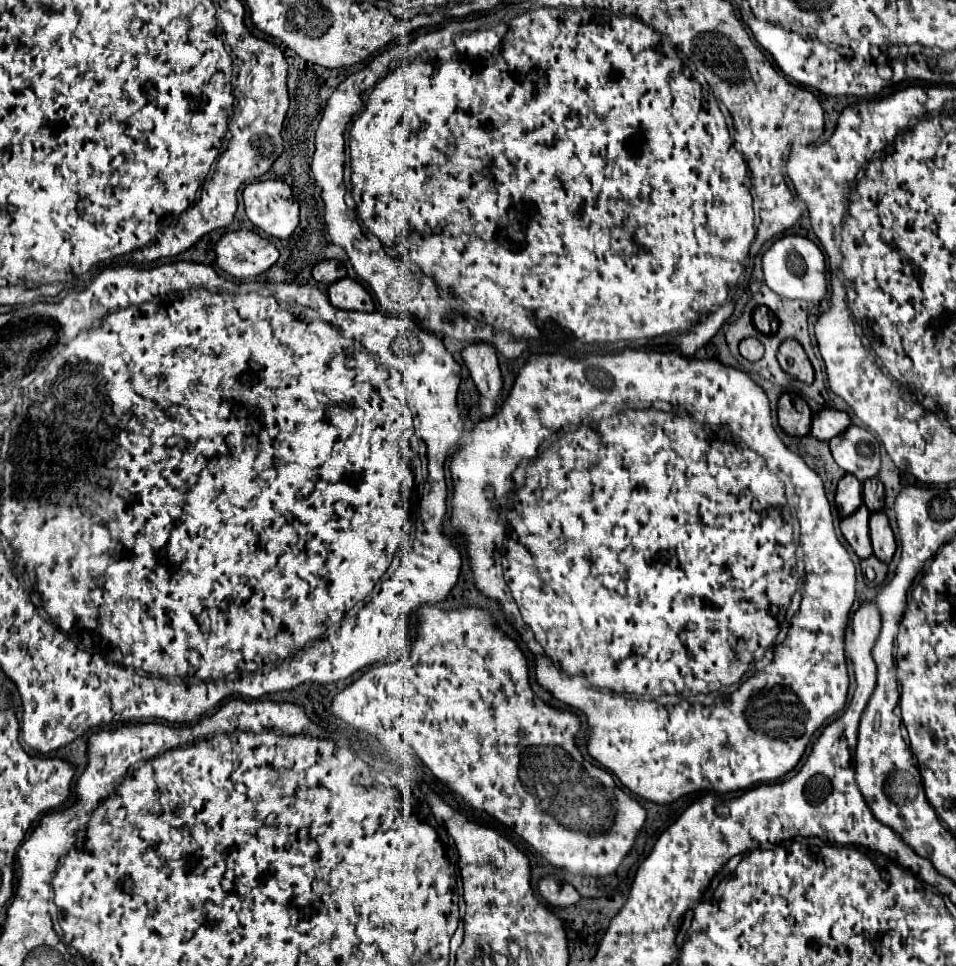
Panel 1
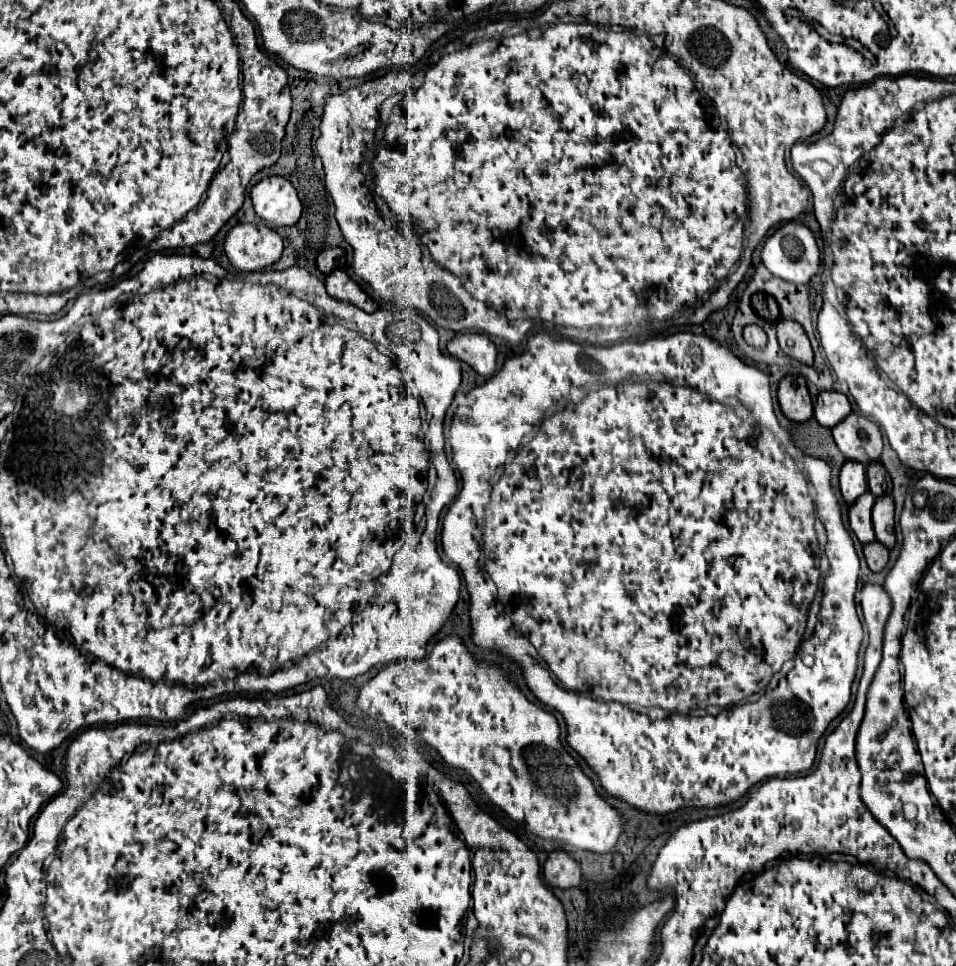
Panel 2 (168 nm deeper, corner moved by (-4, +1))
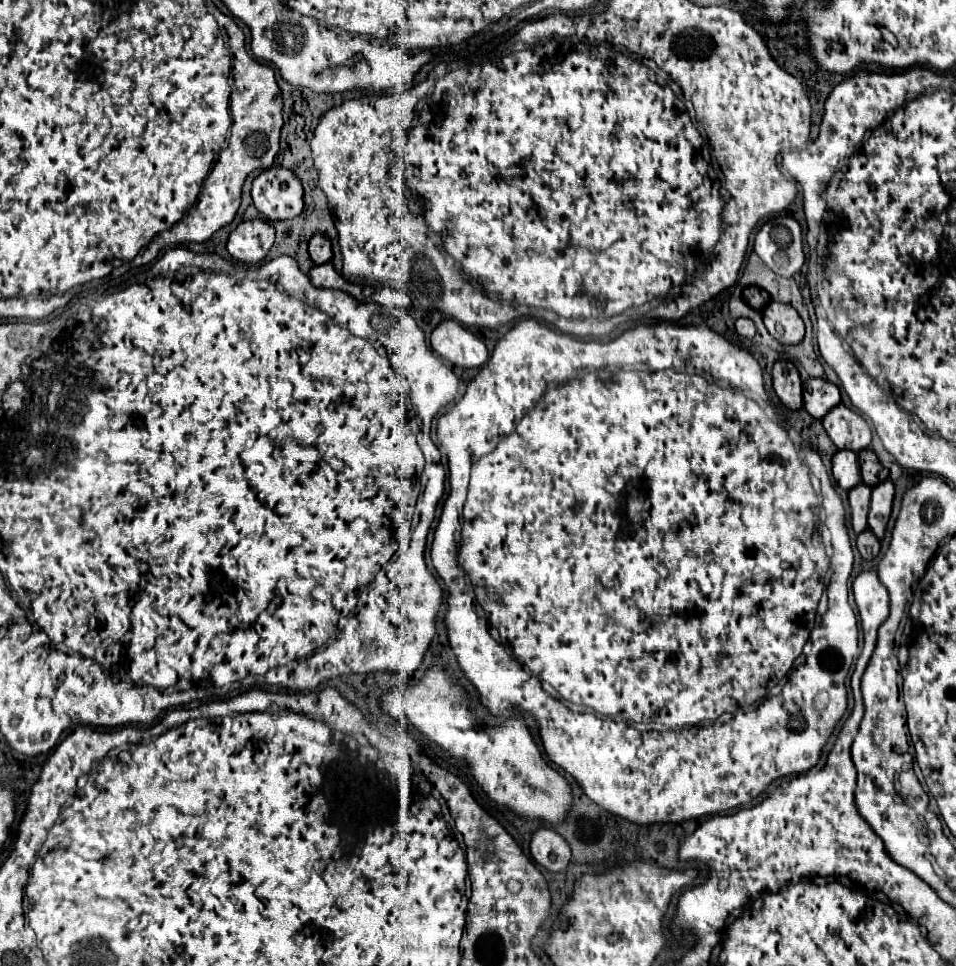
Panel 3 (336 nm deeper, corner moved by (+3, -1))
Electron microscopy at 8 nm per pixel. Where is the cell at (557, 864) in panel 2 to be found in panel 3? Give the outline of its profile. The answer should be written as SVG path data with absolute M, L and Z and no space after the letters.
M539 829L533 835L531 855L541 867L545 867L553 873L567 869L567 865L571 861L571 849L569 849L567 841L553 829Z

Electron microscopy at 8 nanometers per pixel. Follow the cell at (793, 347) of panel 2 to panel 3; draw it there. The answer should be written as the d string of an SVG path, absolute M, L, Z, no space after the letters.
M769 303L763 311L763 321L767 331L781 345L799 345L805 335L805 325L795 309L783 303Z

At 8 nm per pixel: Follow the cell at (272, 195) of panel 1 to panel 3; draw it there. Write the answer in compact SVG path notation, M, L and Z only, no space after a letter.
M271 167L253 179L253 203L269 221L285 221L303 211L303 187L285 167Z

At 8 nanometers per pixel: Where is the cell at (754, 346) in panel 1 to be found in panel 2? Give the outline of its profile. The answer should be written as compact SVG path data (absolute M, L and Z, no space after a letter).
M746 325L744 327L744 339L746 339L746 343L750 343L754 347L764 347L766 345L766 333L758 325Z

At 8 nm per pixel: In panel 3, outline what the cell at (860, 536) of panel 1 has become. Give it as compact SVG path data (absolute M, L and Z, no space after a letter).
M857 485L849 491L849 507L851 507L851 525L853 531L859 535L867 529L867 513L869 513L869 499L871 489L867 485Z

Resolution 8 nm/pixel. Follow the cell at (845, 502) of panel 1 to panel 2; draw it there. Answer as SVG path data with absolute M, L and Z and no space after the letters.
M846 461L840 471L840 491L848 503L854 503L862 493L868 491L866 487L866 471L864 465L858 461Z

